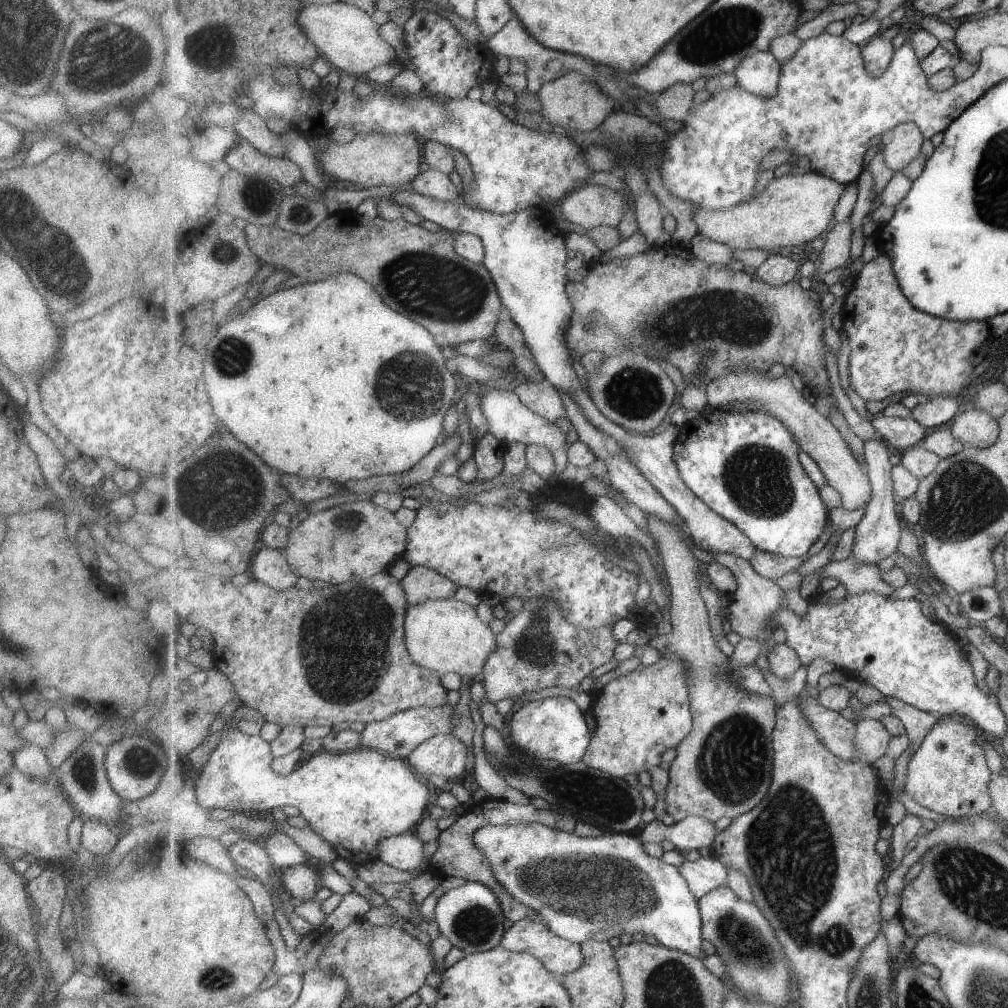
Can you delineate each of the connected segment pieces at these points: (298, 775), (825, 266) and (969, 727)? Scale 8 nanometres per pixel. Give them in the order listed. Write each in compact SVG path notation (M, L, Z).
M231 729L224 735L226 736L222 736L222 739L217 743L216 749L212 754L209 754L208 757L203 759L196 760L201 772L199 776L193 776L191 793L197 798L199 804L206 809L223 808L223 810L231 810L231 812L263 812L263 810L270 812L272 808L277 808L277 806L280 808L284 806L294 806L301 812L301 816L309 822L312 830L316 834L323 836L323 838L335 848L339 857L348 861L355 867L363 866L368 862L370 864L372 861L379 858L379 850L377 850L377 848L379 848L379 842L381 842L381 840L387 840L387 838L414 831L413 828L422 822L423 814L425 814L425 810L427 810L427 798L429 798L429 787L431 785L423 778L417 778L417 775L415 775L417 773L409 767L406 760L393 758L391 755L383 753L378 749L363 747L357 751L352 751L351 753L338 752L336 754L333 751L321 750L309 757L305 757L300 765L288 777L282 777L279 773L276 773L272 767L275 756L271 753L271 743L263 740L260 735L249 736L242 733L239 729Z
M849 221L837 223L827 235L826 244L821 251L819 273L817 274L822 281L830 270L851 262L853 226Z
M943 716L910 758L907 794L914 802L945 817L988 811L992 803L988 795L991 772L982 749L985 737L969 721Z

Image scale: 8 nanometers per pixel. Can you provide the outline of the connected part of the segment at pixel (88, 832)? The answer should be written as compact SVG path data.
M84 819L83 821L80 838L81 846L95 857L104 858L113 850L121 837L121 833L106 824L99 824L97 820Z

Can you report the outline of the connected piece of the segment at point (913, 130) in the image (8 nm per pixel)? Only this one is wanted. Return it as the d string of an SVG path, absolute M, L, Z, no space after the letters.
M899 123L885 138L883 150L887 166L896 173L902 171L921 154L925 138L915 123Z

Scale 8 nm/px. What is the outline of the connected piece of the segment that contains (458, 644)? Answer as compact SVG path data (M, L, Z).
M455 597L409 604L405 624L407 646L417 663L441 674L458 673L464 680L482 678L487 659L498 647L498 635L479 618L476 607Z

